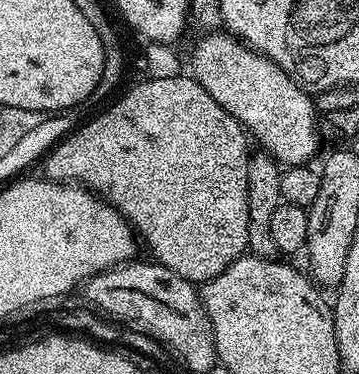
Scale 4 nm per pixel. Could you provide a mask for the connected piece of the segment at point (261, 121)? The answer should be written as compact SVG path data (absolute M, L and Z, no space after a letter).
M209 32L206 38L197 42L193 50L192 77L207 92L211 92L215 104L219 104L236 122L240 122L266 153L273 155L282 167L303 166L317 154L317 110L313 107L310 91L302 88L283 68L279 68L270 58L264 58L238 38L228 32Z

